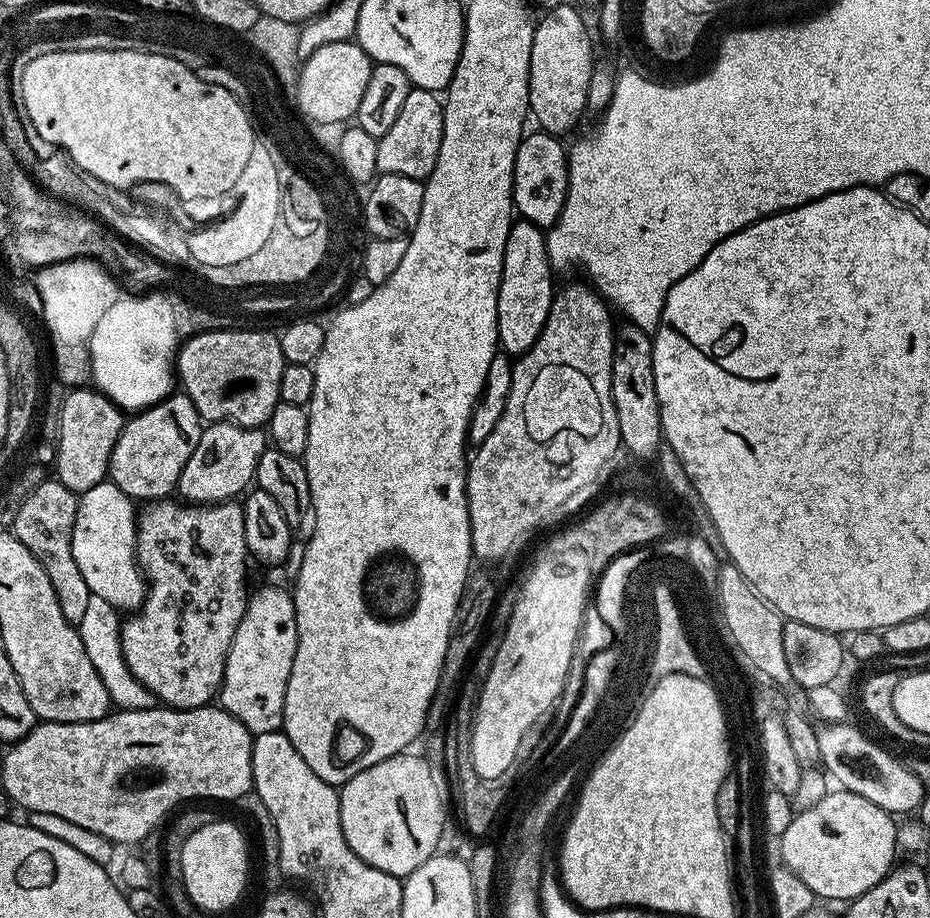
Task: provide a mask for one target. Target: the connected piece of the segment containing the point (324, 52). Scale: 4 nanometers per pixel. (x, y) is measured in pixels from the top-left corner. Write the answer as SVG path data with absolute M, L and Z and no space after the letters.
M352 40L330 42L326 46L318 46L318 50L311 52L303 63L300 81L296 84L296 100L300 103L301 110L320 124L343 125L351 121L362 102L362 94L370 83L374 63L364 53L362 46Z

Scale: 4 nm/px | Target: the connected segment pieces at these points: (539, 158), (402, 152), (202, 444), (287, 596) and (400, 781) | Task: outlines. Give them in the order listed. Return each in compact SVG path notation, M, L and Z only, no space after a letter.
M543 130L529 131L520 141L514 158L512 179L512 207L519 219L528 220L547 230L558 222L568 193L568 152L553 133Z
M412 87L410 94L406 94L402 114L398 114L394 126L390 126L390 130L386 130L386 134L382 134L382 138L376 142L377 173L402 174L405 178L414 178L421 182L427 180L428 175L434 170L434 162L438 162L443 129L444 105L441 97L430 90Z
M228 420L209 423L200 433L186 470L182 470L179 495L194 504L218 504L239 497L255 481L258 458L262 458L269 444L264 428L247 428Z
M262 586L249 595L242 622L235 631L234 642L227 654L226 670L218 693L219 705L247 726L252 735L272 733L283 727L286 686L297 653L297 612L289 589L278 586Z
M401 754L399 756L391 756L382 762L378 762L374 766L370 766L366 770L362 770L358 774L354 774L354 778L347 780L339 789L340 794L340 813L342 814L342 830L346 842L350 846L350 850L354 850L354 854L358 854L358 858L362 858L370 866L374 866L378 870L382 870L391 876L399 876L401 878L411 874L418 866L422 866L422 862L426 862L431 856L437 855L440 839L444 836L444 800L446 804L446 796L442 791L442 784L436 781L436 776L432 773L432 768L420 756L408 756L412 754Z

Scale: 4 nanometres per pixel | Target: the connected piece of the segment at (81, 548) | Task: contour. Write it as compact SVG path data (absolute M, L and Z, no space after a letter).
M111 480L77 497L71 549L78 570L92 594L110 602L112 607L132 612L144 603L146 581L136 561L136 506L132 498Z

